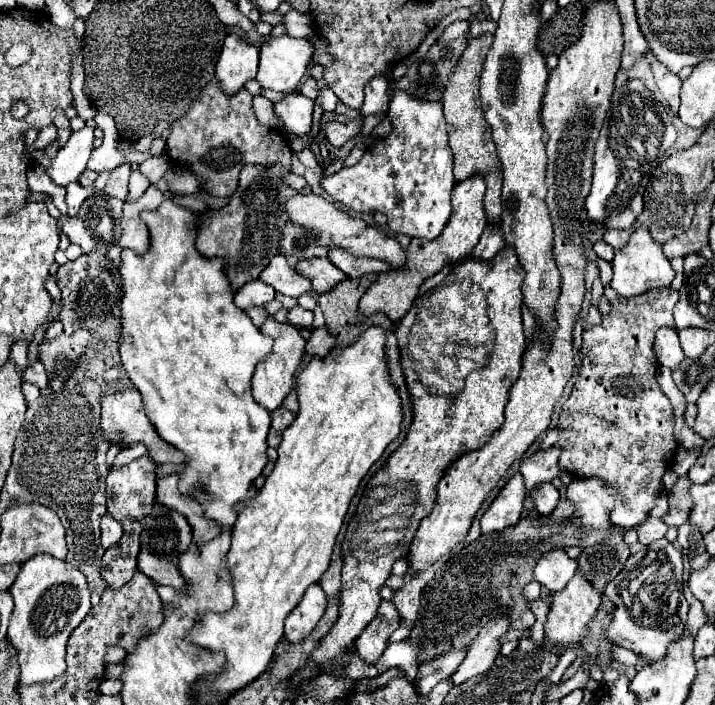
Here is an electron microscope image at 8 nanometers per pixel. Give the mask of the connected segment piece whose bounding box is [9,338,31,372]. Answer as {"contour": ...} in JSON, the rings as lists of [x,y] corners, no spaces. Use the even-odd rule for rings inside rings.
{"contour":[[[21,338],[21,340],[17,340],[15,344],[13,344],[13,348],[11,348],[11,360],[17,364],[17,368],[19,368],[19,372],[23,372],[25,368],[27,368],[27,348],[29,348],[29,338]]]}

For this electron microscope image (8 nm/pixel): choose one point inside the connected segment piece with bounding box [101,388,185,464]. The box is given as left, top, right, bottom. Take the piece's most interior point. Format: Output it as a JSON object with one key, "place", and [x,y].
{"place":[123,423]}

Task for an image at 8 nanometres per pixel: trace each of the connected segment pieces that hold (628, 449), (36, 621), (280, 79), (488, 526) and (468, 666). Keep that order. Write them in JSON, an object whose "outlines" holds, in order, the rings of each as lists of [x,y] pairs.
{"outlines":[[[[663,288],[663,290],[649,290],[637,298],[619,298],[615,304],[611,302],[611,310],[607,314],[603,314],[603,320],[601,324],[595,324],[587,330],[583,330],[583,348],[581,348],[581,368],[579,368],[579,376],[577,376],[577,382],[573,386],[573,392],[571,396],[563,402],[563,410],[561,410],[561,416],[559,416],[559,424],[557,424],[557,430],[559,430],[559,440],[557,440],[557,448],[561,448],[561,456],[559,456],[559,466],[565,468],[567,472],[571,472],[573,476],[581,476],[581,478],[599,478],[607,484],[613,484],[615,488],[615,506],[611,510],[611,522],[615,526],[621,526],[621,528],[635,528],[639,526],[641,522],[645,522],[645,518],[649,516],[649,510],[653,508],[655,504],[655,498],[659,492],[663,492],[663,486],[661,486],[661,476],[665,470],[669,470],[673,466],[673,456],[675,456],[675,450],[677,450],[677,442],[673,438],[673,408],[669,404],[669,398],[661,392],[661,388],[657,386],[657,380],[655,380],[655,372],[657,372],[657,358],[655,358],[655,352],[653,352],[653,342],[655,342],[655,332],[659,328],[675,328],[675,322],[673,322],[673,306],[677,304],[679,300],[679,294],[671,288]]],[[[37,554],[23,562],[23,568],[9,592],[13,594],[15,606],[7,640],[19,650],[19,684],[31,686],[37,682],[51,682],[65,672],[67,638],[83,622],[91,608],[91,590],[87,586],[87,578],[83,572],[63,560],[57,560],[49,554]]],[[[287,34],[271,38],[259,48],[257,82],[261,88],[291,92],[303,78],[311,52],[313,44],[307,38],[291,38]]],[[[513,474],[507,484],[501,488],[497,498],[491,502],[487,512],[481,518],[481,532],[499,532],[503,528],[509,528],[519,522],[521,508],[525,498],[525,486],[521,480],[521,474]]],[[[499,616],[481,628],[477,638],[467,648],[467,656],[463,664],[451,676],[453,684],[461,684],[477,674],[483,674],[495,662],[495,658],[499,656],[501,638],[507,634],[509,626],[511,626],[509,616]]]]}

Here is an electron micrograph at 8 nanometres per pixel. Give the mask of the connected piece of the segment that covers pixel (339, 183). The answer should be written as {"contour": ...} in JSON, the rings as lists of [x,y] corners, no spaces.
{"contour":[[[397,90],[391,98],[389,120],[393,124],[393,132],[387,138],[375,140],[373,148],[369,146],[363,158],[351,166],[341,168],[339,172],[321,180],[323,190],[355,214],[375,214],[383,212],[387,216],[387,226],[393,234],[405,234],[409,238],[425,238],[435,240],[445,228],[451,216],[451,192],[455,186],[453,180],[453,154],[447,146],[447,126],[443,116],[441,102],[421,102],[411,98],[407,92]]]}

